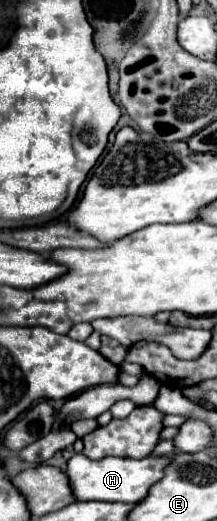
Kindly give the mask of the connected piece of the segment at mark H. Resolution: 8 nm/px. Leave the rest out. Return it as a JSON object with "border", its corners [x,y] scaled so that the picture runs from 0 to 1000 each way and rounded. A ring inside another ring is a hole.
{"border":[[[350,869],[313,885],[304,912],[323,919],[323,935],[359,962],[562,962],[562,965],[645,965],[691,935],[756,916],[756,900],[783,893],[793,873],[728,877],[682,873],[664,881],[599,877],[479,877],[461,885],[415,885],[396,873]]]}

